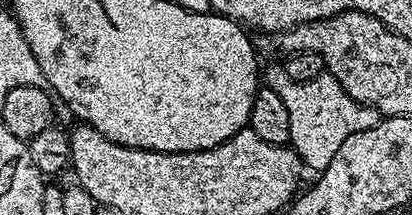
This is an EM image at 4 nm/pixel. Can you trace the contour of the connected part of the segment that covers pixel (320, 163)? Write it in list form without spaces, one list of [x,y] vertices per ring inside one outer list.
[[[275,65],[268,71],[266,68],[261,79],[266,87],[277,93],[277,97],[281,97],[289,113],[289,146],[299,156],[300,164],[312,173],[324,171],[329,161],[333,161],[333,153],[341,149],[345,137],[353,137],[353,133],[361,133],[361,129],[373,129],[381,118],[379,112],[369,105],[353,101],[353,97],[341,89],[339,82],[326,73],[313,77],[313,81],[294,83],[285,77],[282,65]]]

